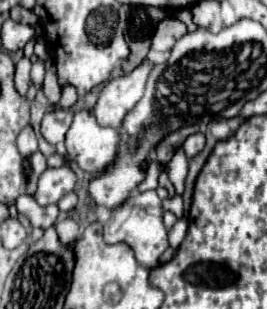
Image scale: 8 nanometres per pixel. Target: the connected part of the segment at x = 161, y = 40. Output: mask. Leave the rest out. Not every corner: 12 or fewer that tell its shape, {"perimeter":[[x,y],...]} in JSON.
{"perimeter":[[176,17],[158,21],[154,51],[170,51],[184,37],[186,25]]}

